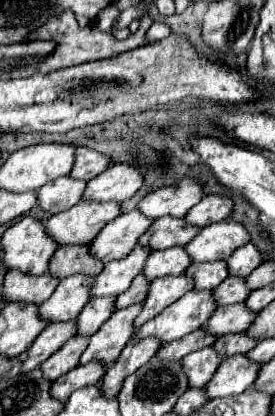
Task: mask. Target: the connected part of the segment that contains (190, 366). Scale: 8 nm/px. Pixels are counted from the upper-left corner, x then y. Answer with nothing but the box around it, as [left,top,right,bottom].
[183,347,221,387]

